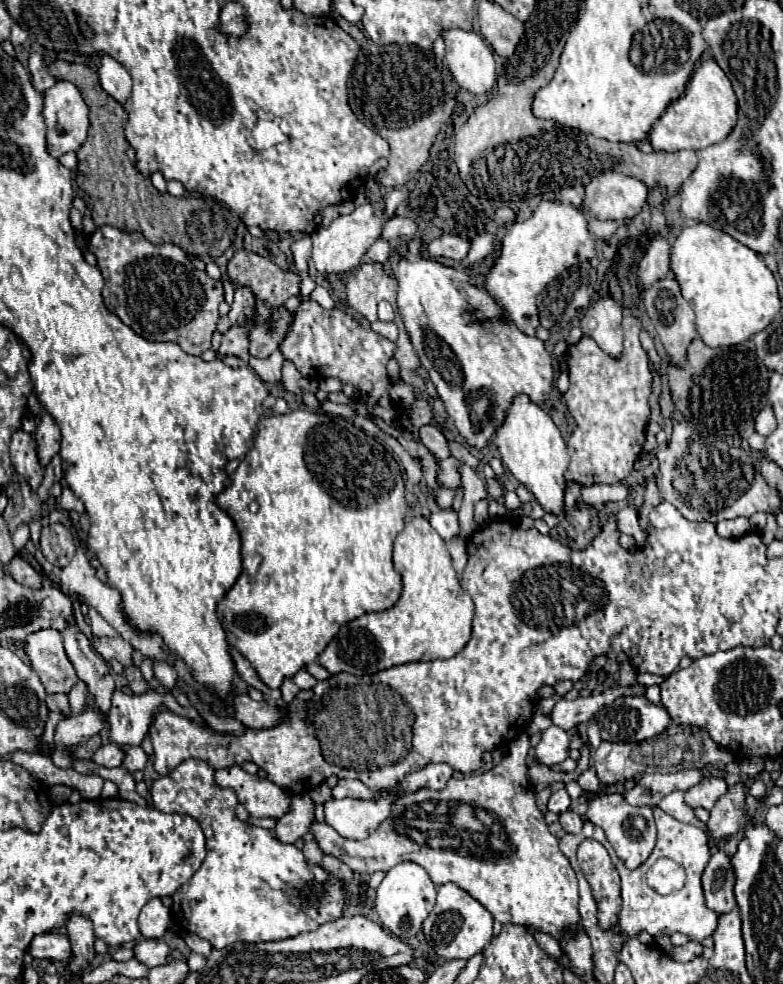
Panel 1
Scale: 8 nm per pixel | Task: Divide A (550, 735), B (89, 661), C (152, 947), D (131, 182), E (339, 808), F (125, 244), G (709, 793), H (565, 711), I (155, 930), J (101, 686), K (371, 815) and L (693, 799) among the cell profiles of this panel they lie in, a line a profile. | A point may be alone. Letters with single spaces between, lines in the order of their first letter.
A
B J
C
D
E K
F
G L
H
I

